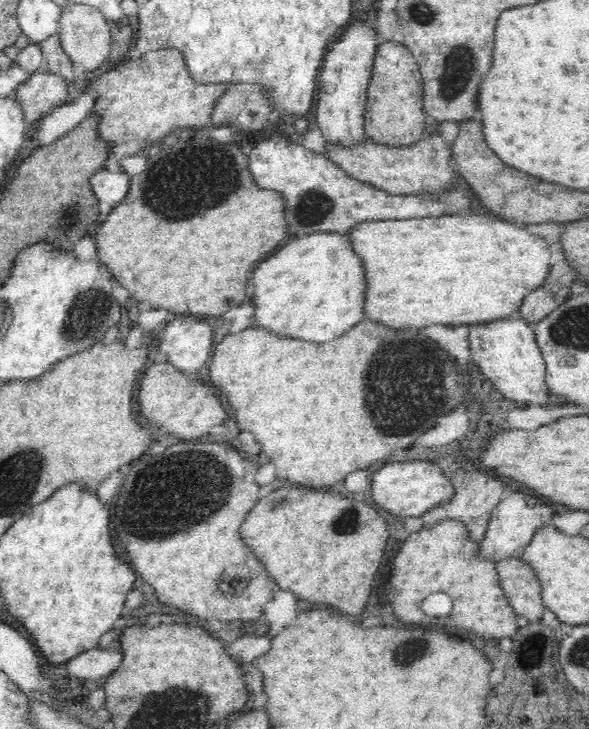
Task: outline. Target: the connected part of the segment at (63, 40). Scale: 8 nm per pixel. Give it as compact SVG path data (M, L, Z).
M69 2L61 7L59 22L60 44L64 52L70 57L73 66L82 66L85 74L94 72L104 64L110 54L112 33L116 25L107 20L102 11L85 5Z

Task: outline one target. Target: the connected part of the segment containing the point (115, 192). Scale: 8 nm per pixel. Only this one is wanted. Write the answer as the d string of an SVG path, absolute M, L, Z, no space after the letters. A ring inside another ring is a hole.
M100 169L90 180L96 198L104 204L115 207L126 198L130 190L131 175L125 172L108 172Z

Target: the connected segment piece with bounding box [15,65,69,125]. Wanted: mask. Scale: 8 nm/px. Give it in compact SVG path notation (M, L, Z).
M45 65L28 77L15 92L28 125L45 118L54 108L67 104L68 89L64 78L50 73Z

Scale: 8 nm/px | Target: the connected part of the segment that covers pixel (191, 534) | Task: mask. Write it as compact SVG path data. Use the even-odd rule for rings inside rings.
M230 439L224 444L196 444L198 440L192 440L190 442L184 442L182 444L176 444L176 446L170 446L166 448L164 454L156 454L148 456L144 453L140 460L134 462L132 470L128 472L126 480L124 480L124 486L120 488L120 494L118 494L118 500L112 502L112 514L110 514L110 530L114 534L114 538L124 546L126 554L130 556L130 564L132 569L138 572L142 579L146 581L148 585L151 585L151 589L156 592L160 603L164 605L178 608L182 611L188 612L188 621L192 619L207 619L207 620L220 620L229 621L231 625L240 627L243 622L254 621L263 614L263 608L276 594L281 590L279 585L268 575L266 568L261 564L258 557L254 552L251 552L250 547L244 543L242 537L240 537L240 526L248 512L254 508L257 500L260 500L260 486L256 484L256 472L258 472L258 466L256 460L246 460L246 454L244 452L238 452L233 449L230 444Z

